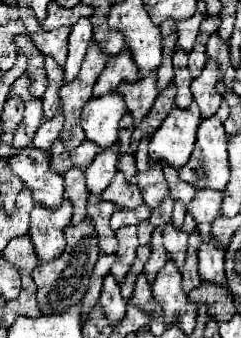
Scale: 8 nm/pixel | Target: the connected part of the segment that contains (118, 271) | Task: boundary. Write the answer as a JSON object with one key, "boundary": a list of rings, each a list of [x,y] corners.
{"boundary":[[[132,225],[132,227],[118,229],[116,239],[118,239],[118,255],[116,255],[116,261],[114,261],[110,273],[116,277],[116,281],[124,281],[126,273],[130,271],[130,267],[134,263],[136,247],[140,245],[138,237],[136,237],[136,227]]]}

